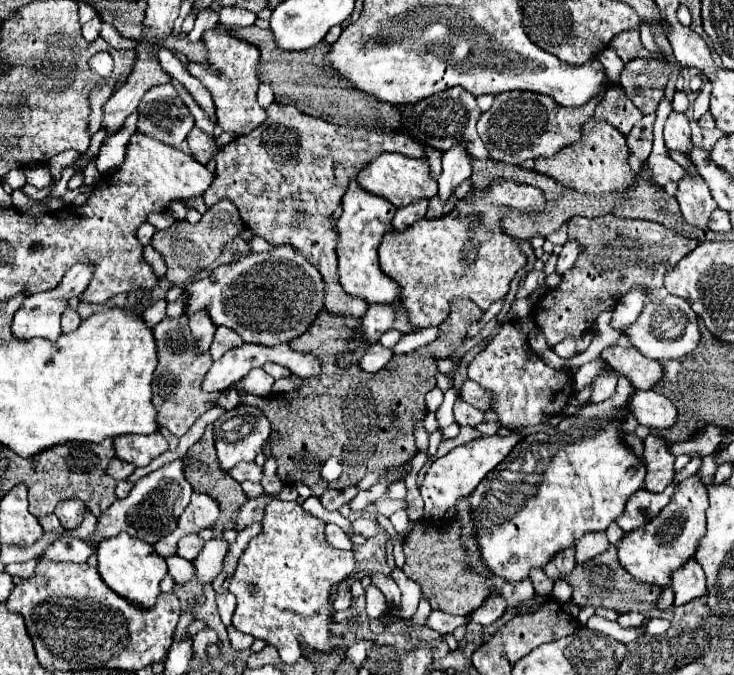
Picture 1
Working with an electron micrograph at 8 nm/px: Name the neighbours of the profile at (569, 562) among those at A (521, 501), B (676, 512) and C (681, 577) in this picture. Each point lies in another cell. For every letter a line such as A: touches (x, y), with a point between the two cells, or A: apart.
A: touches (556, 554)
B: apart
C: apart

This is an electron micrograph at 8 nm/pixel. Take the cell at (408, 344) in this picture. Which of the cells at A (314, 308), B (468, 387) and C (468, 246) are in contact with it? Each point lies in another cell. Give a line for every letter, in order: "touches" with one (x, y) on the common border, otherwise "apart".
A: apart
B: apart
C: touches (428, 327)

